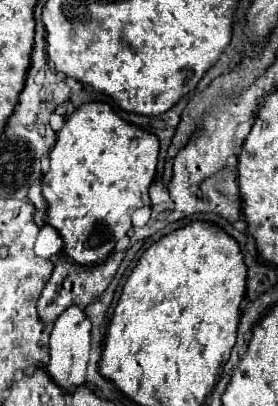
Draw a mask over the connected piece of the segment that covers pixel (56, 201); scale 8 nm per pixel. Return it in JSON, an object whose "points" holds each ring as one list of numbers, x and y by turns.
{"points":[[104,101,82,103,68,115,64,127,56,135,56,145,50,151,50,169,42,179,42,193,48,201,48,223,58,229,64,251,80,265,102,263,132,227,132,211,150,205,148,187,154,181,158,165,158,137,140,129,112,111]]}

